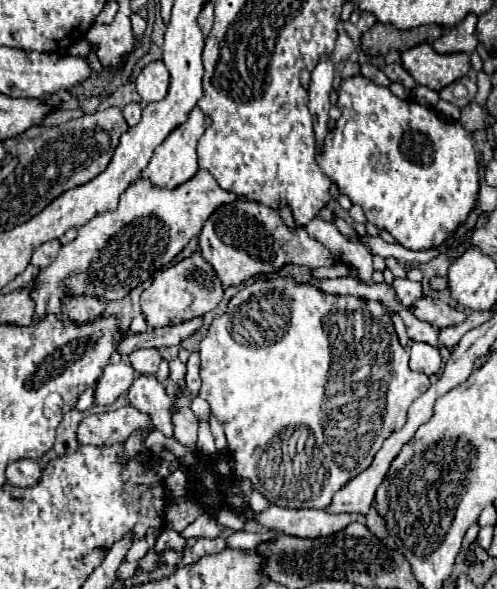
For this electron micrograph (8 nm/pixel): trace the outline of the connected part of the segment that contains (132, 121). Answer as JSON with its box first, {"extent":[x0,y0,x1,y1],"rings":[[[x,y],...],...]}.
{"extent":[124,103,142,127],"rings":[[[130,103],[124,107],[124,119],[130,127],[136,127],[138,121],[140,121],[140,113],[142,113],[142,107],[138,103]]]}

